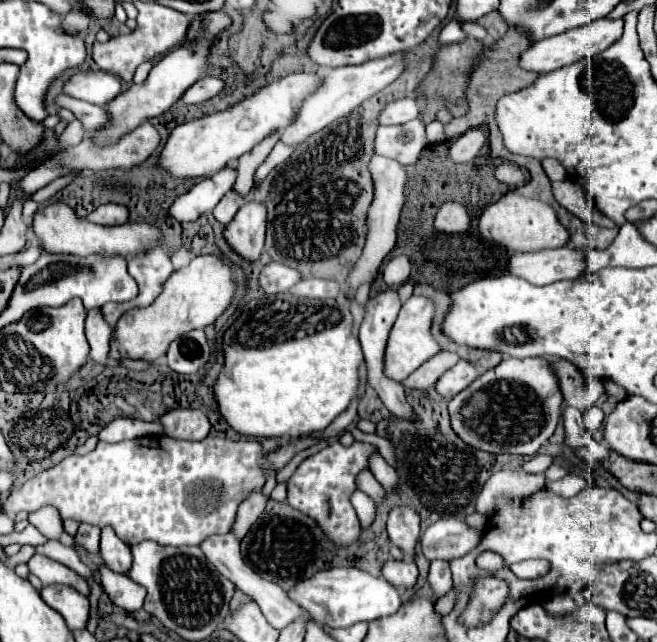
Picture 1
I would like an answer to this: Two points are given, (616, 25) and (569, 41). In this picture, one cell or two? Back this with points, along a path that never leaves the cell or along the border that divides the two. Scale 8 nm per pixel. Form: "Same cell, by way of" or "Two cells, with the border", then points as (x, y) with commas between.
Same cell, by way of (581, 43)

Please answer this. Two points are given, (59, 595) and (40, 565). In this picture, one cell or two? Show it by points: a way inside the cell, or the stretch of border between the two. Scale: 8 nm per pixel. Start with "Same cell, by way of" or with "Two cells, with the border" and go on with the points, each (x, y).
Two cells, with the border (43, 587), (51, 585), (71, 586), (80, 594), (83, 594), (85, 597), (88, 597)

